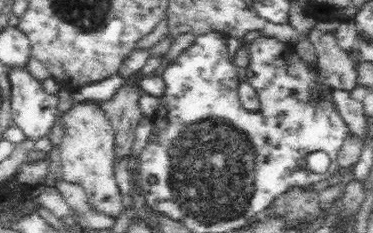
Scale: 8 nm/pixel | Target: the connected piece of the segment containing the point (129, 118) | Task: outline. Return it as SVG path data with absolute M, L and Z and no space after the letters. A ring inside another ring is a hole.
M136 71L130 77L124 79L122 86L116 90L116 94L110 100L96 100L86 98L80 103L94 103L100 107L110 119L115 130L115 143L118 158L131 154L134 131L138 122L142 120L143 112L140 106L141 98L146 93L141 87L141 80L150 77Z

